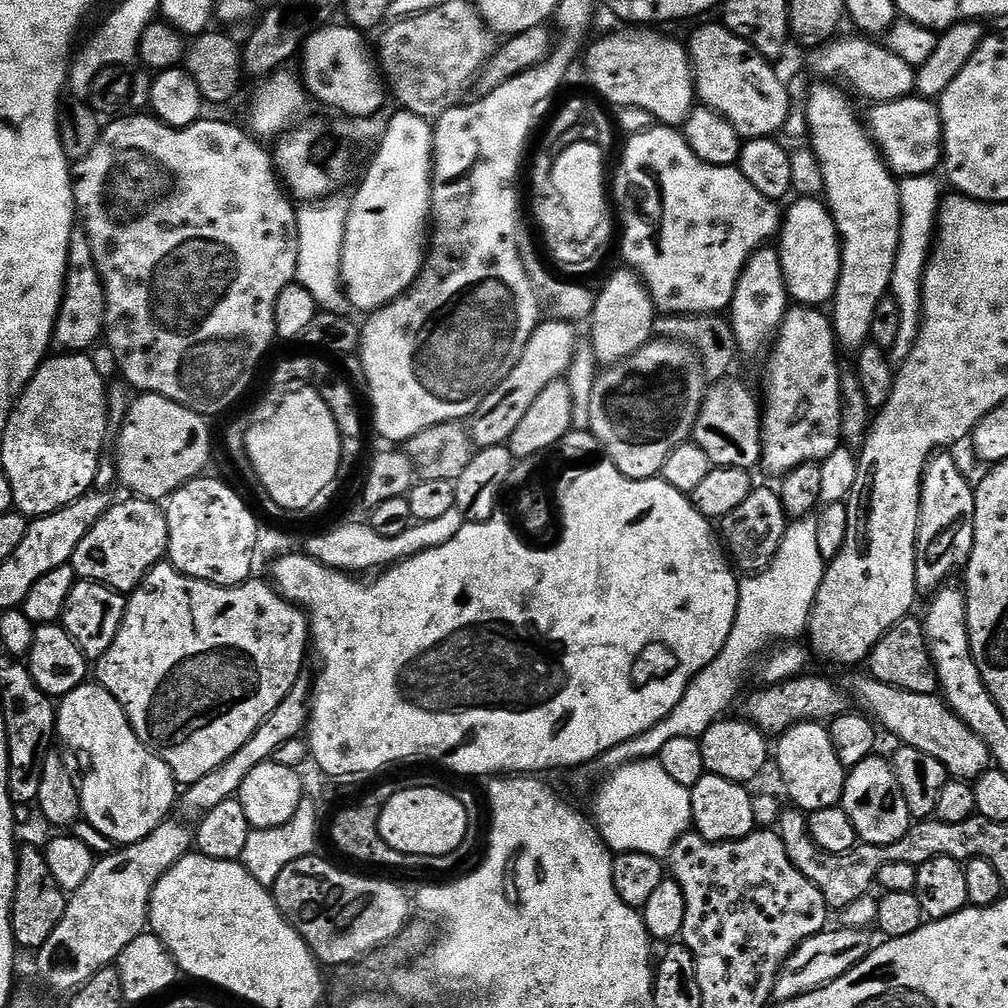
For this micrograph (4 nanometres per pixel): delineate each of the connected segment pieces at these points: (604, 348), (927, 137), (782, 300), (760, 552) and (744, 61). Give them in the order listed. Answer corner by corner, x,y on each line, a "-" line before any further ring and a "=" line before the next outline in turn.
631,270
616,272
604,284
604,289
599,289
596,297
596,305
592,311
590,327
592,327
592,352
601,360
601,365
611,366
617,364
619,360
625,360
639,350
643,344
649,343
654,336
654,325
658,319
656,308
652,304
652,299
648,289
644,287
639,276
=
913,94
903,100
885,100
871,105
866,127
880,149
884,163
897,177
927,176
941,167
944,159
944,127
940,109
933,101
=
772,246
759,248
748,259
738,278
738,286
734,290
732,307
728,316
735,332
739,353
754,356
762,351
762,354
771,343
773,336
779,331
789,307
790,297
782,274
779,251
=
756,486
736,509
730,510
730,514
726,514
724,519
719,521
718,535
731,563
741,573
755,574
770,564
774,554
778,554
778,546
782,542
785,527
786,517
779,491
775,487
=
723,23
704,24
692,36
692,41
687,41
688,58
692,62
692,75
696,86
696,94
699,103
705,108
714,110
744,140
757,140
763,136
772,138
776,131
788,120
788,111
792,108
792,100
788,97
788,88
780,81
780,76
775,72
773,61
767,60
750,42
738,38

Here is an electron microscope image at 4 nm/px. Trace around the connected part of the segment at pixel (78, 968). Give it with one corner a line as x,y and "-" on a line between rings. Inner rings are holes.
169,818
137,844
125,844
112,850
116,852
109,856
101,855
90,870
90,878
68,896
66,914
54,926
54,934
35,953
36,972
41,982
56,992
72,994
94,974
115,965
122,950
134,938
145,935
149,927
148,907
158,878
193,848
193,829

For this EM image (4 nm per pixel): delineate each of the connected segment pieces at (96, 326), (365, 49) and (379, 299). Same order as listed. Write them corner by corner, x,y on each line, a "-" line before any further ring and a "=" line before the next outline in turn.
73,227
68,247
68,273
64,279
64,301
56,319
56,329
52,335
55,351
60,354
84,354
88,347
104,336
104,283
94,260
94,250
83,227
=
323,26
315,29
305,39
304,46
302,49
302,60
304,56
304,72
302,71
302,79
304,82
304,87
308,89
311,97
316,101
316,99
321,100
322,103
326,104
330,108
337,108
340,112
346,112
350,116
356,116
355,118
367,118
369,116
376,115
377,112
381,111
385,107
384,105
384,92
386,96
386,81
382,75
382,69
378,63
377,53
368,45
368,40
363,31
355,26
347,26
348,28
334,28
335,26
=
393,111
388,118
388,127
375,145
376,157
373,158
356,197
351,197
340,279
344,282
348,301
357,313
371,314
386,307
391,300
404,295
420,276
426,259
426,245
430,240
432,219
433,131
433,125
426,118
413,112

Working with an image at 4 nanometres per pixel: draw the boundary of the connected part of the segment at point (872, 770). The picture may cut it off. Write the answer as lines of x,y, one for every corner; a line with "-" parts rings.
880,754
866,757
845,775
842,807
854,822
857,837
866,844
897,844
914,823
891,763

